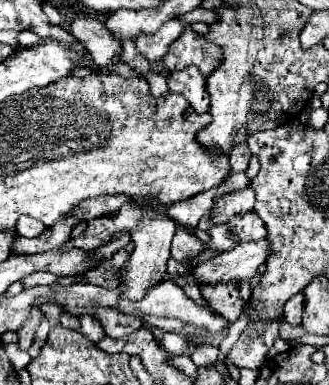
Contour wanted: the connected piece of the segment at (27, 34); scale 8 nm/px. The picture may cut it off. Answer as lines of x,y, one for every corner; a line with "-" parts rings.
28,30
20,31
17,37
18,47
20,48
32,47
33,45
36,45
40,40
41,38
39,39
38,35

